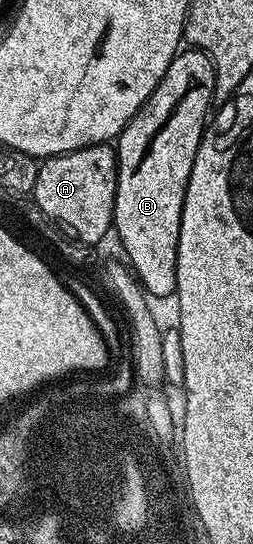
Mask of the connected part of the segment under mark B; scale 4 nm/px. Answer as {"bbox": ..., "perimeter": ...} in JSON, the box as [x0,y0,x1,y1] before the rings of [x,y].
{"bbox":[113,48,215,299],"perimeter":[[[194,48],[180,49],[175,58],[169,64],[169,68],[165,72],[165,76],[161,80],[161,84],[157,84],[157,88],[149,96],[149,100],[145,100],[145,104],[132,116],[131,122],[125,127],[123,133],[117,139],[117,161],[119,163],[119,171],[117,172],[117,192],[115,193],[115,216],[113,219],[113,234],[119,237],[119,242],[123,245],[126,261],[129,263],[134,275],[138,278],[144,291],[152,299],[172,297],[175,294],[175,285],[177,284],[177,248],[179,247],[179,233],[181,232],[181,212],[185,204],[185,192],[189,184],[189,176],[193,172],[193,160],[197,156],[197,148],[203,139],[203,132],[209,122],[209,111],[212,109],[211,102],[215,98],[215,69],[211,63],[211,58],[204,50],[196,50]]]}

